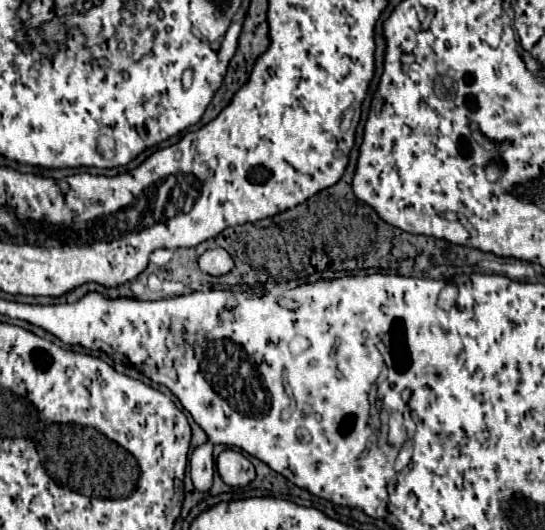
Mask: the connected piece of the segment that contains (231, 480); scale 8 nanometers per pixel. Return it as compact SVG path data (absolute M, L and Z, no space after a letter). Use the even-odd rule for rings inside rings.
M223 451L217 458L216 466L222 480L233 488L245 486L256 477L255 467L239 451Z

